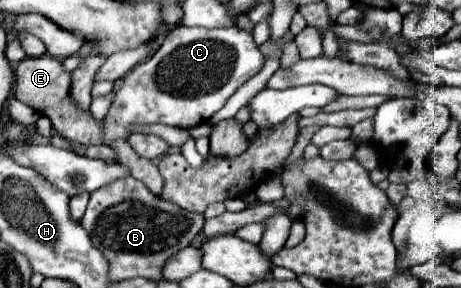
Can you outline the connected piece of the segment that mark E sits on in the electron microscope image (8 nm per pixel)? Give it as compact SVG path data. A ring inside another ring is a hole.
M40 56L40 58L24 58L18 64L16 70L16 98L28 106L32 106L34 110L38 110L40 114L46 114L52 124L54 130L70 140L70 142L78 142L78 144L104 144L104 140L100 138L100 122L102 120L94 120L92 114L84 114L84 110L80 110L72 98L70 98L70 72L64 70L62 62L50 56Z

